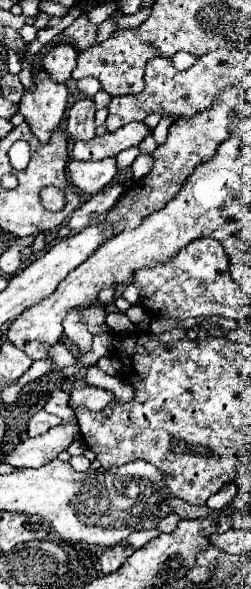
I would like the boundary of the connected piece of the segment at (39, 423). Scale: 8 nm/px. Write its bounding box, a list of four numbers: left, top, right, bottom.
[29,411,61,437]

